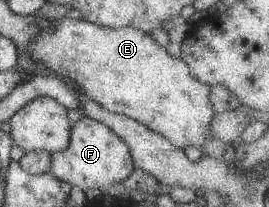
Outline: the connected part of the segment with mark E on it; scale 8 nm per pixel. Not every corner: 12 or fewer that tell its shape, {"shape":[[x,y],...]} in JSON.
{"shape":[[64,16],[26,52],[178,149],[211,87],[150,33]]}

